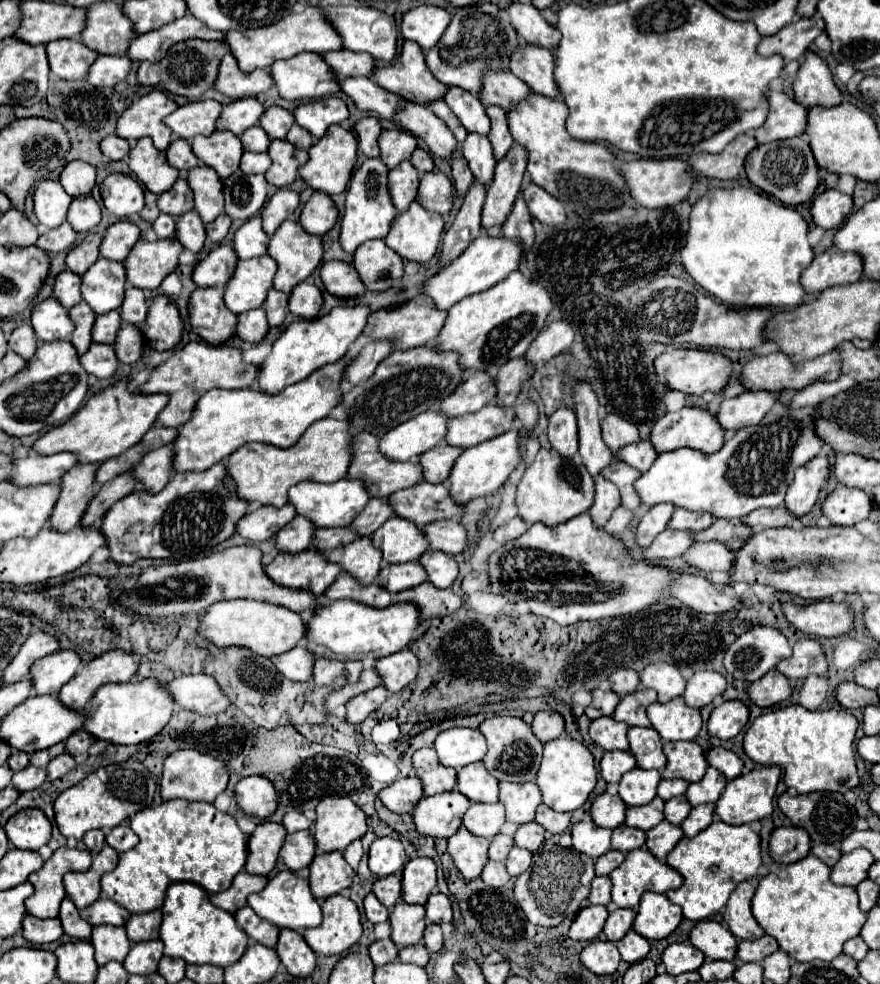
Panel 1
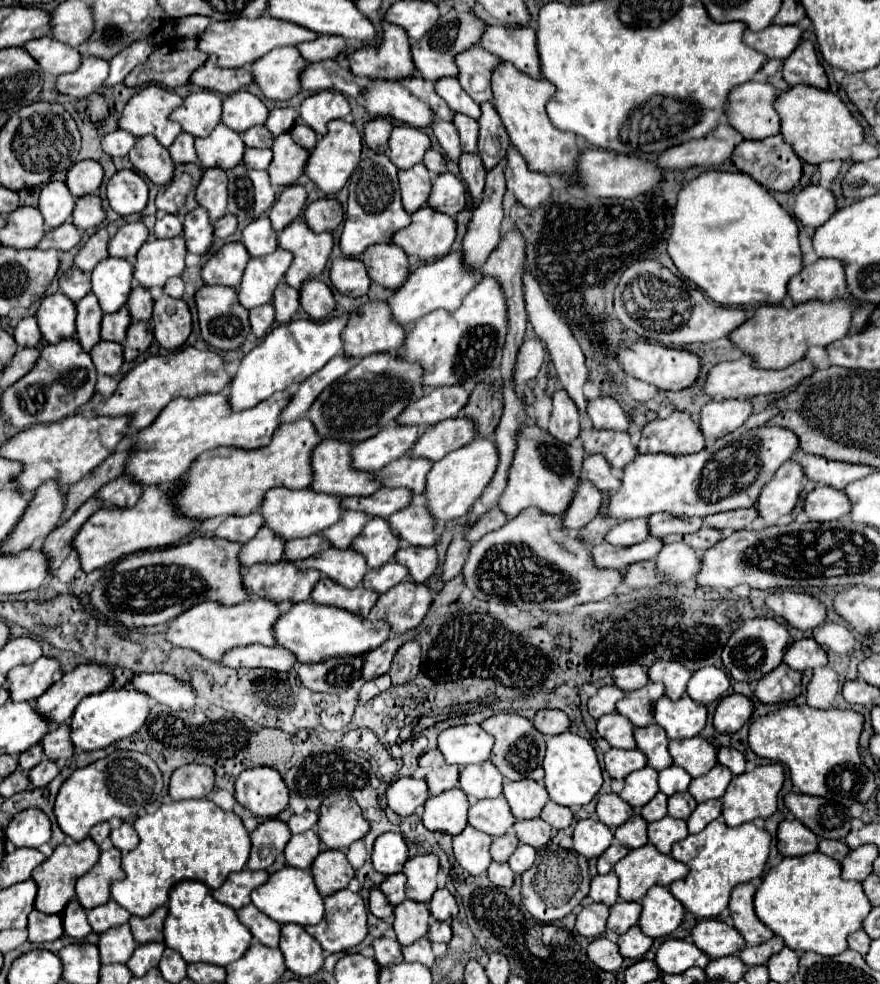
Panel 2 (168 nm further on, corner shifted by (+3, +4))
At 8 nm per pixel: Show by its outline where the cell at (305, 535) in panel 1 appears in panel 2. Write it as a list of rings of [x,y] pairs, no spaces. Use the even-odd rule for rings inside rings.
[[[261,528],[257,536],[241,546],[237,556],[241,568],[249,568],[253,564],[273,564],[279,562],[283,556],[283,540],[277,538],[271,530]]]

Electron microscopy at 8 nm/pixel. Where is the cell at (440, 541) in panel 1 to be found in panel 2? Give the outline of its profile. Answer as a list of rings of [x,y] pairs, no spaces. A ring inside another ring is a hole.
[[[411,502],[401,512],[387,518],[391,530],[409,546],[433,546],[439,534],[433,530],[433,520],[421,502]]]

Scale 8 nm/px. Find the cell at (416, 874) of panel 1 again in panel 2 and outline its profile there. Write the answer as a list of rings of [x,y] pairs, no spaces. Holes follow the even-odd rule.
[[[435,854],[409,858],[403,868],[403,874],[407,876],[407,898],[415,902],[429,902],[437,890],[437,868],[439,858]]]

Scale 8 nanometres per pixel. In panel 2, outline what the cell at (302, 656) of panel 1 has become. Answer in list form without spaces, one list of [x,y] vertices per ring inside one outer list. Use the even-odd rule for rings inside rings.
[[[243,646],[243,648],[233,648],[229,650],[223,658],[221,664],[229,668],[271,668],[277,672],[287,672],[291,670],[297,660],[291,656],[289,650],[281,646]]]

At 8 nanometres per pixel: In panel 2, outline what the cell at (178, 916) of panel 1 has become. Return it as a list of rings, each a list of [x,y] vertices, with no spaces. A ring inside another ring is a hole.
[[[179,882],[169,894],[169,916],[165,920],[165,944],[177,950],[187,964],[207,962],[227,966],[241,958],[251,946],[251,932],[239,922],[233,908],[213,900],[203,882]]]

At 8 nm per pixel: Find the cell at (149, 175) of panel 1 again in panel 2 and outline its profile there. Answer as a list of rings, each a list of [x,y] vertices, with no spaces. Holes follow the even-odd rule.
[[[143,136],[137,140],[135,148],[129,152],[129,160],[133,168],[147,176],[153,184],[165,186],[173,178],[173,160],[165,146],[161,146],[155,136]]]

